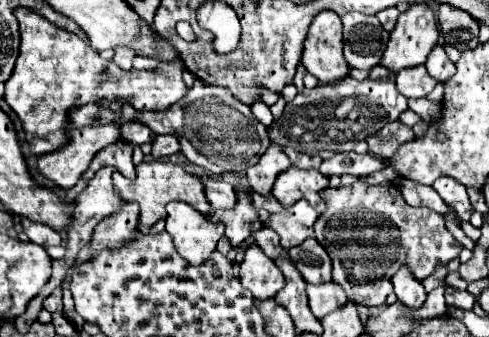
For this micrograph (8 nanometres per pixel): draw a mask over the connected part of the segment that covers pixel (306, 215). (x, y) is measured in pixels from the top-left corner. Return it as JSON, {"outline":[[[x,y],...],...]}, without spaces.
{"outline":[[[299,200],[297,204],[283,208],[277,214],[271,214],[265,226],[273,228],[281,238],[281,246],[289,250],[313,236],[315,220],[317,220],[317,212],[309,206],[307,200]]]}

